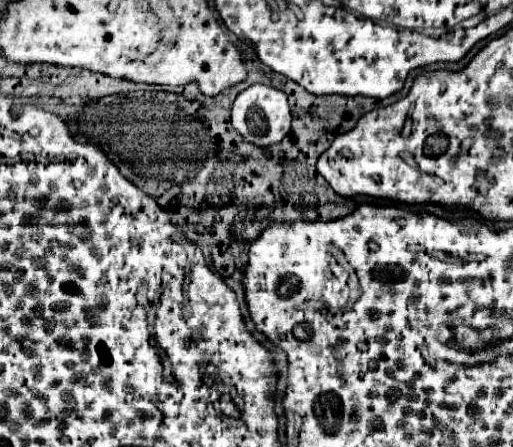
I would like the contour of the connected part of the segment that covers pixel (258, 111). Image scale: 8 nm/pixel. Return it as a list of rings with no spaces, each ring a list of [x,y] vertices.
[[[251,85],[249,89],[237,95],[231,111],[231,125],[245,141],[257,147],[269,147],[269,145],[281,143],[291,129],[291,111],[289,111],[287,95],[275,87]]]

